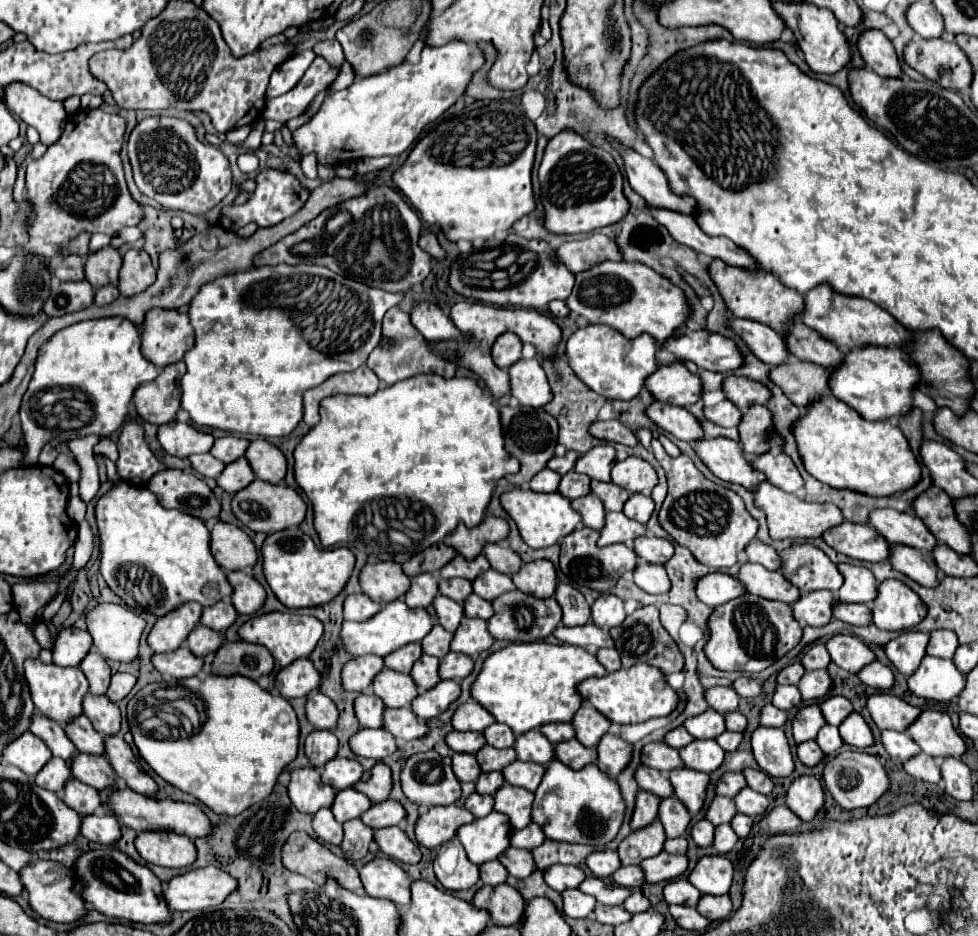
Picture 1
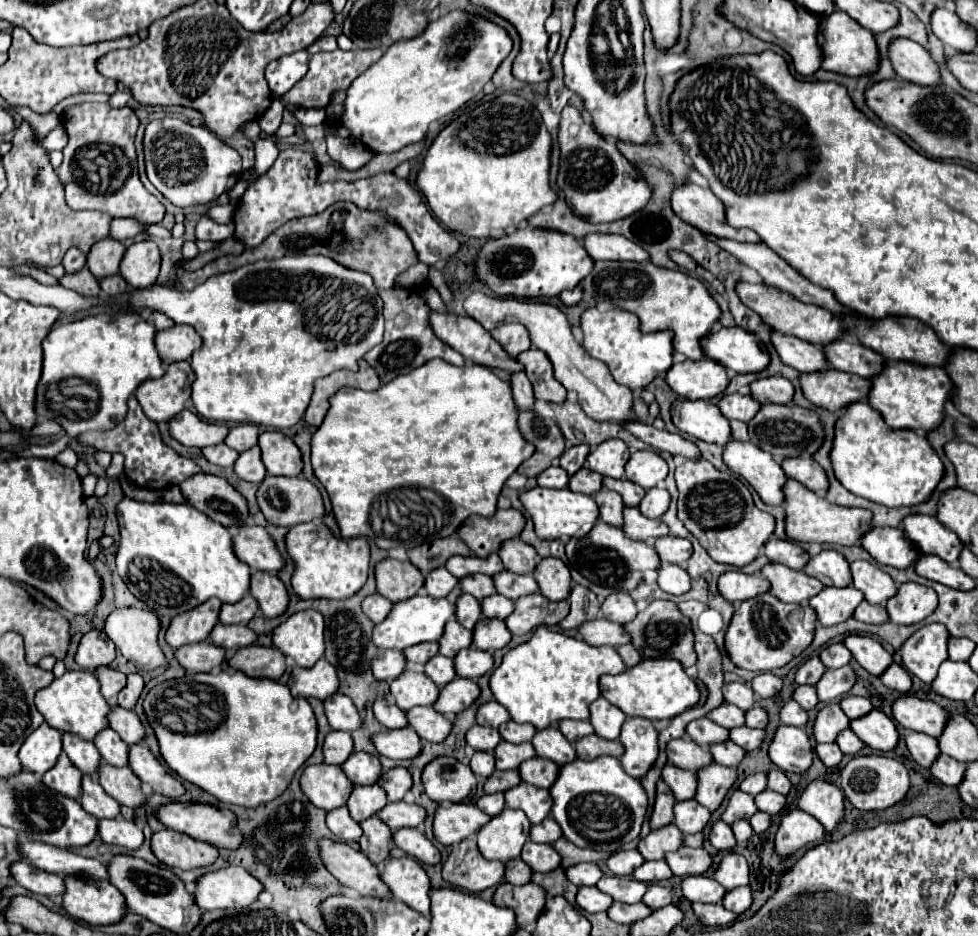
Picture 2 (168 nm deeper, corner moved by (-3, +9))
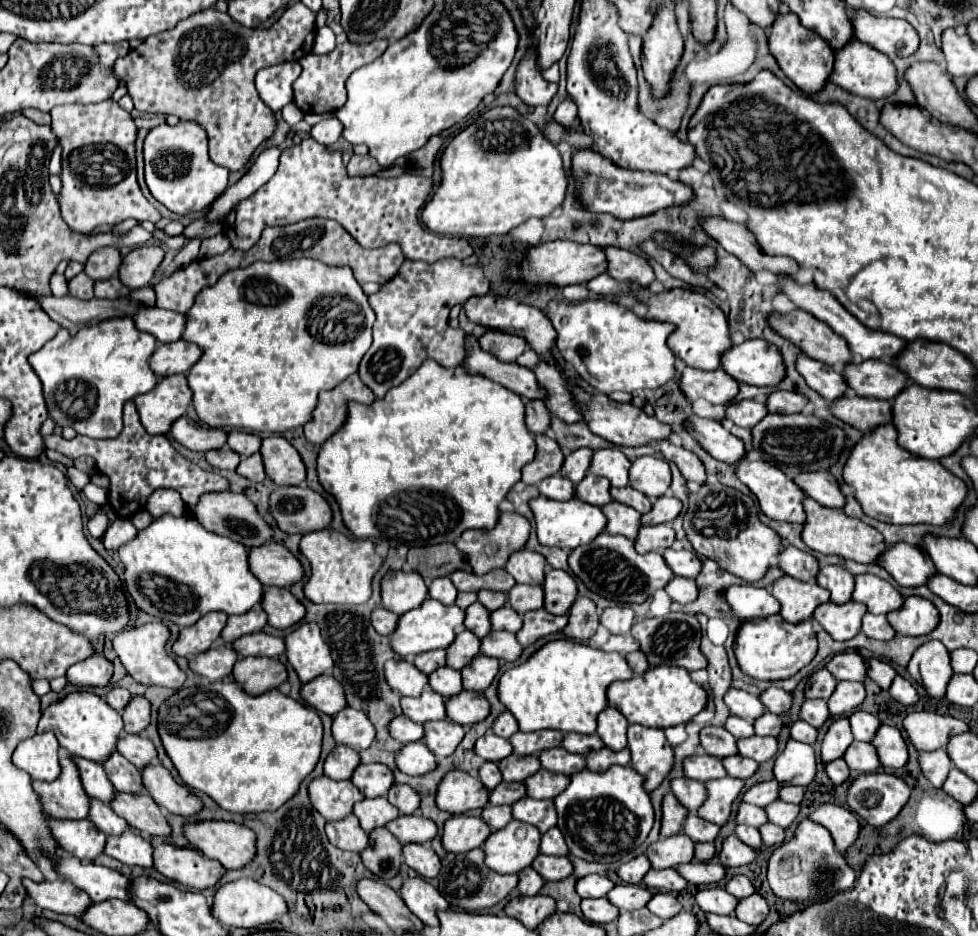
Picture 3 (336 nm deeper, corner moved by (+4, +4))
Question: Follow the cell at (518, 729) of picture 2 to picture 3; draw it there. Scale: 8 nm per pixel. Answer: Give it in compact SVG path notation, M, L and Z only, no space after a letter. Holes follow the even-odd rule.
M518 731L510 737L510 745L516 755L538 755L544 749L560 747L562 735L562 731Z

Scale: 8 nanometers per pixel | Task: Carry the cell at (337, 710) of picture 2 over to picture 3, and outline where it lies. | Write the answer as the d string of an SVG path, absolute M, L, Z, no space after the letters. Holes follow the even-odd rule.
M344 707L342 711L338 711L338 715L334 715L334 723L332 723L332 735L336 739L336 743L348 745L356 751L370 747L370 743L374 741L374 725L370 725L368 717L352 707Z

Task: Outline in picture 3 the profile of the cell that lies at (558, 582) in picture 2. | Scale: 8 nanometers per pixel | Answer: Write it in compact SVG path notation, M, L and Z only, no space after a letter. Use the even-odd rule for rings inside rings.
M550 569L546 573L542 589L544 589L544 609L554 615L564 615L578 597L574 579L560 569Z

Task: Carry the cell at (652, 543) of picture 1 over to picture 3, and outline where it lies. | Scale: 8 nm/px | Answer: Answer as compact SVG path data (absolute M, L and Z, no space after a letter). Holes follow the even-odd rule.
M666 549L662 553L662 557L670 565L674 575L694 579L700 573L700 561L698 561L694 551L688 551L688 549Z

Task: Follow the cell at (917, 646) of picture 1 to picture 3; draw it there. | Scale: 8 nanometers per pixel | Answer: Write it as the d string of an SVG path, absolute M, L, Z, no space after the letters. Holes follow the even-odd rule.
M936 639L920 645L910 663L908 663L908 673L910 677L926 689L926 693L934 699L942 699L946 693L946 683L952 677L952 667L950 667L950 653L942 643Z

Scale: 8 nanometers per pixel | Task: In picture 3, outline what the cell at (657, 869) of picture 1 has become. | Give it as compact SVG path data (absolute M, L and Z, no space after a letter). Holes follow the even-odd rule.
M692 859L690 863L682 863L676 869L688 883L692 885L710 885L724 879L724 867L720 863L698 863Z

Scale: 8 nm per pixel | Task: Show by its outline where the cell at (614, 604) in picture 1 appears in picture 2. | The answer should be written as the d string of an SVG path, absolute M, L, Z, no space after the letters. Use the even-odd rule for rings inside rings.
M615 592L605 598L601 604L601 614L603 618L617 622L617 624L627 624L637 616L637 608L633 598L627 592Z

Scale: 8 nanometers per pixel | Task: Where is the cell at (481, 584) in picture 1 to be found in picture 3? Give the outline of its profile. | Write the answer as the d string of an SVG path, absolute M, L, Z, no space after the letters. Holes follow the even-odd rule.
M514 585L510 591L506 591L506 605L520 615L524 611L540 609L544 605L544 591L540 585Z

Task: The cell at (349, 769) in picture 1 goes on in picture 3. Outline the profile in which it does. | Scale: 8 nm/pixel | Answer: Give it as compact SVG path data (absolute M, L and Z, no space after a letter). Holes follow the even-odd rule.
M360 763L354 769L354 775L350 779L366 797L380 797L386 795L390 785L394 783L392 771L386 765L380 763Z

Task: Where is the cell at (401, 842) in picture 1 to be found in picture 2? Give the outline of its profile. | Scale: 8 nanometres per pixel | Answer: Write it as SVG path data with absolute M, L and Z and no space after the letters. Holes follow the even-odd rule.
M405 828L405 830L397 830L395 834L395 844L409 856L413 856L415 860L423 862L423 864L439 864L441 862L441 852L435 848L435 844L431 840L425 838L423 832L419 832L417 828Z

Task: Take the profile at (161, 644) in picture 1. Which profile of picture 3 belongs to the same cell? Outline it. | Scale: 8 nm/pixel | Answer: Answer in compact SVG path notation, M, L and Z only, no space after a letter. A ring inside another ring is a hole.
M214 611L214 613L198 619L198 623L180 629L178 639L172 645L172 651L176 655L188 657L188 655L198 655L198 653L210 649L212 641L216 641L220 637L222 627L226 625L226 617L228 615L222 611Z

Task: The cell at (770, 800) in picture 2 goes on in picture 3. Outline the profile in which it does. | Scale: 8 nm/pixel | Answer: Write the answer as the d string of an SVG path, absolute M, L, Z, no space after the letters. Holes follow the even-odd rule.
M774 801L770 805L764 807L768 821L778 825L778 827L788 827L790 823L794 823L794 819L798 817L800 807L794 803L784 803L784 801Z

